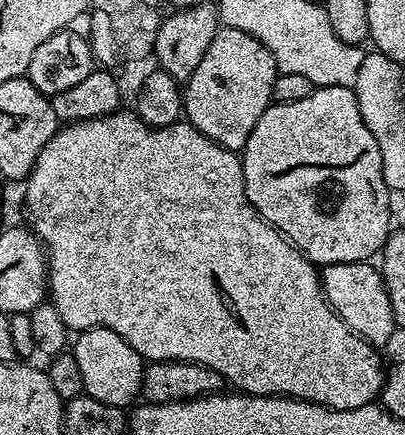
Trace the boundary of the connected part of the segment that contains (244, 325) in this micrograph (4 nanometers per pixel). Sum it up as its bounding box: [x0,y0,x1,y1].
[23,112,387,411]

